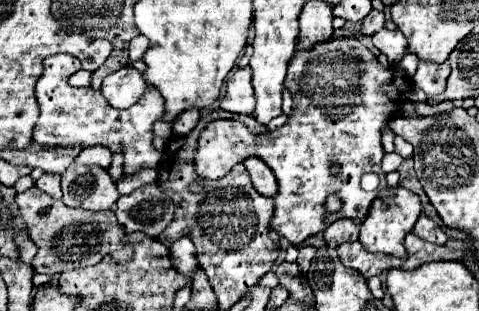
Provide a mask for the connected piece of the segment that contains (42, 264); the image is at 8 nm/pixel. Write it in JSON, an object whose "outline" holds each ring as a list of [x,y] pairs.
{"outline":[[[38,187],[18,193],[16,203],[28,225],[30,239],[38,247],[38,253],[32,259],[32,267],[36,273],[56,275],[78,267],[96,265],[100,263],[100,259],[104,259],[104,255],[114,255],[120,249],[124,251],[124,263],[130,261],[132,245],[124,243],[124,231],[120,231],[114,211],[70,209],[62,201],[56,201],[44,191],[40,191]]]}

